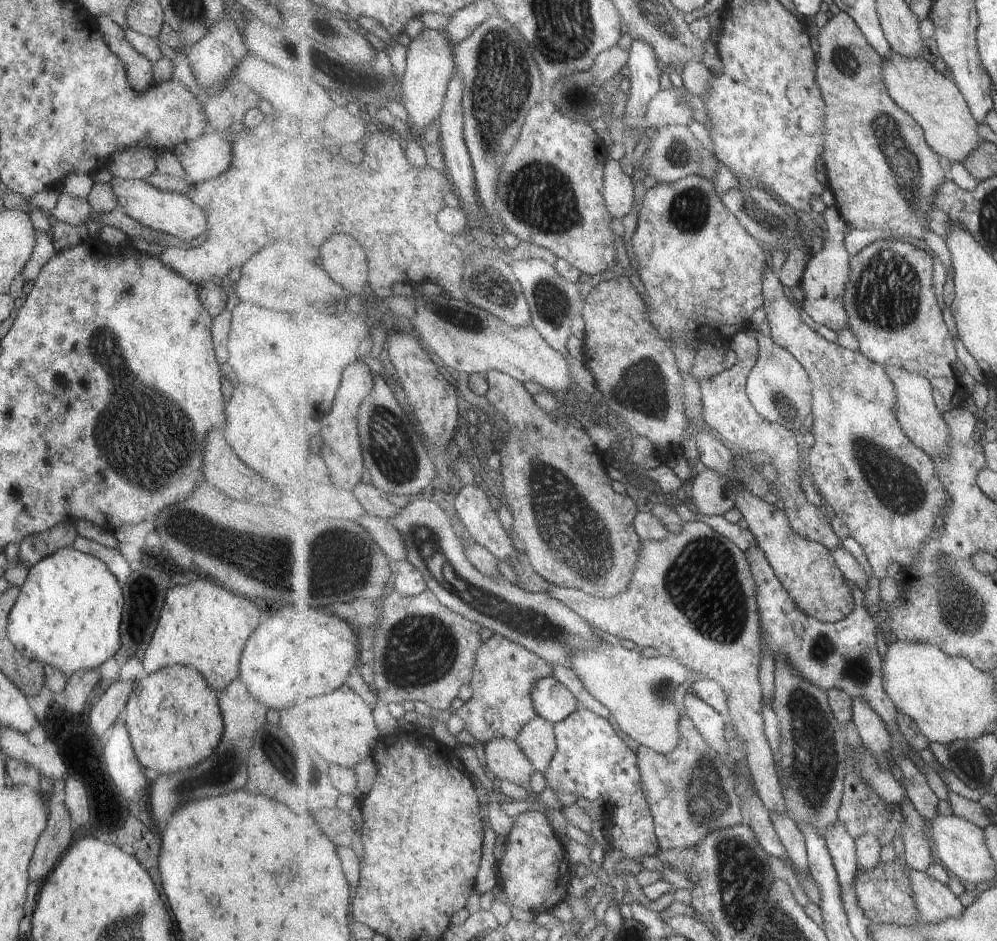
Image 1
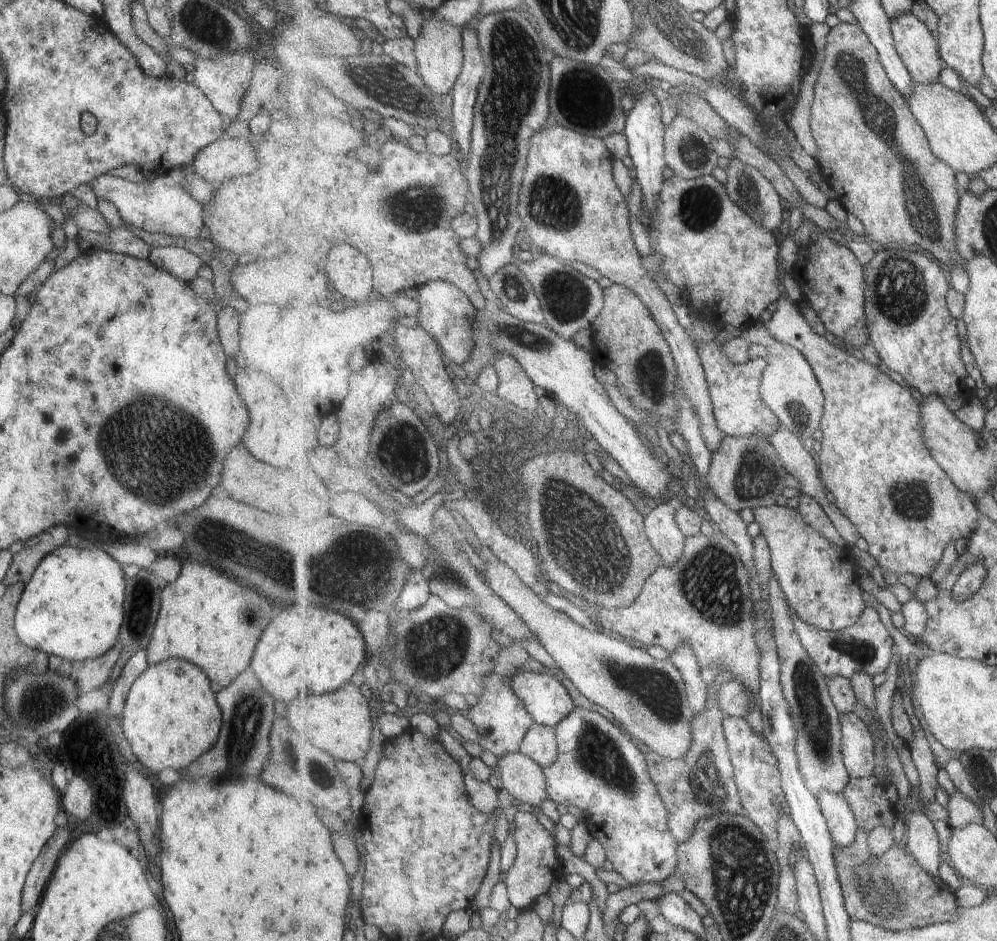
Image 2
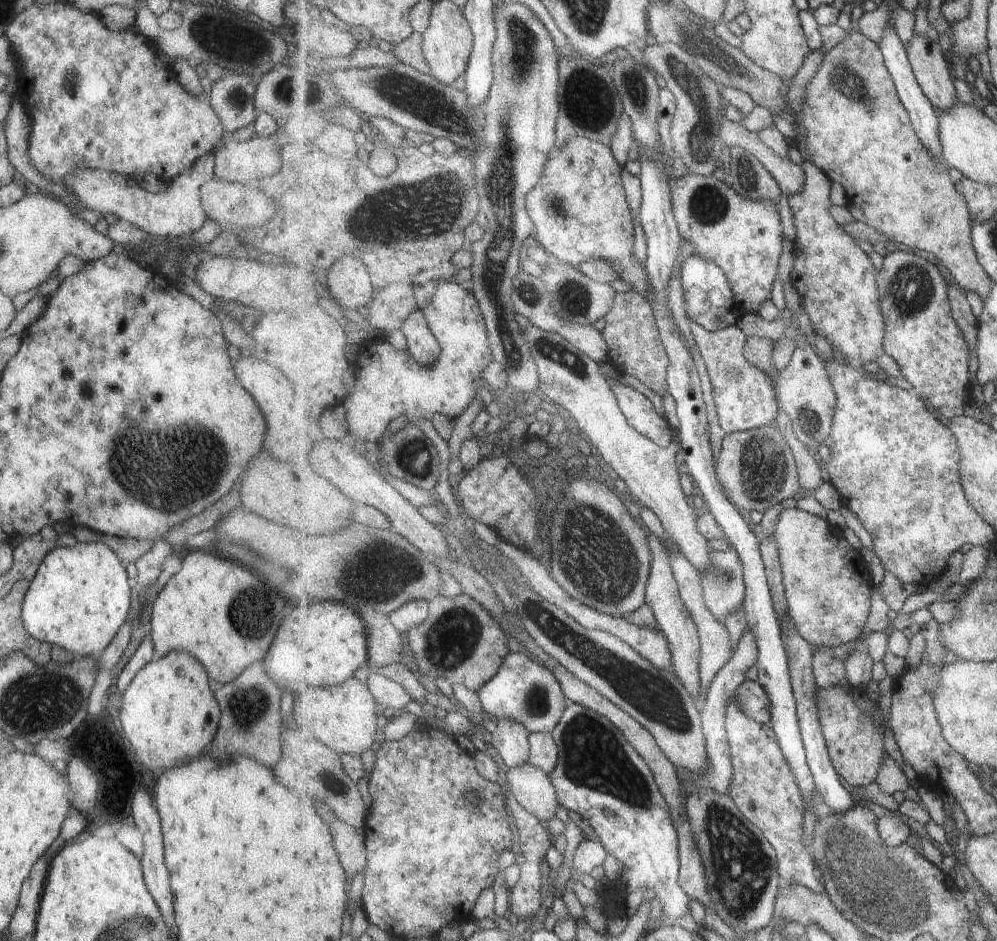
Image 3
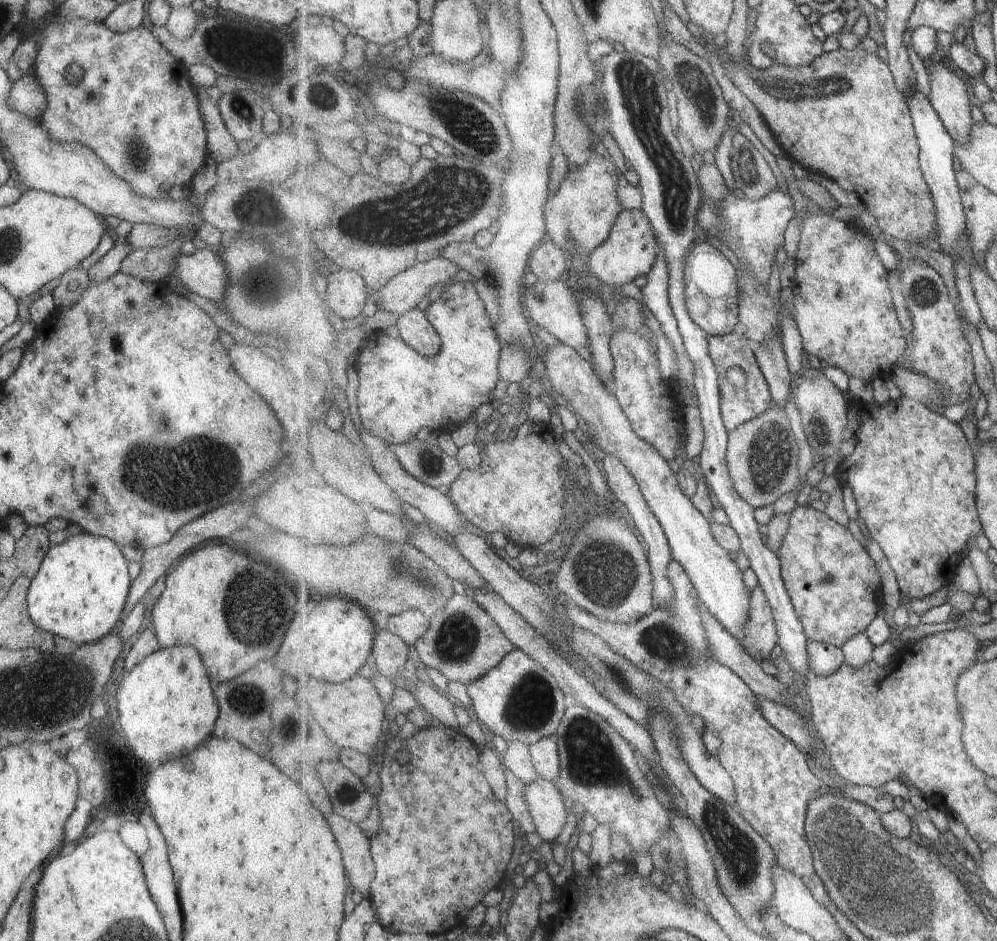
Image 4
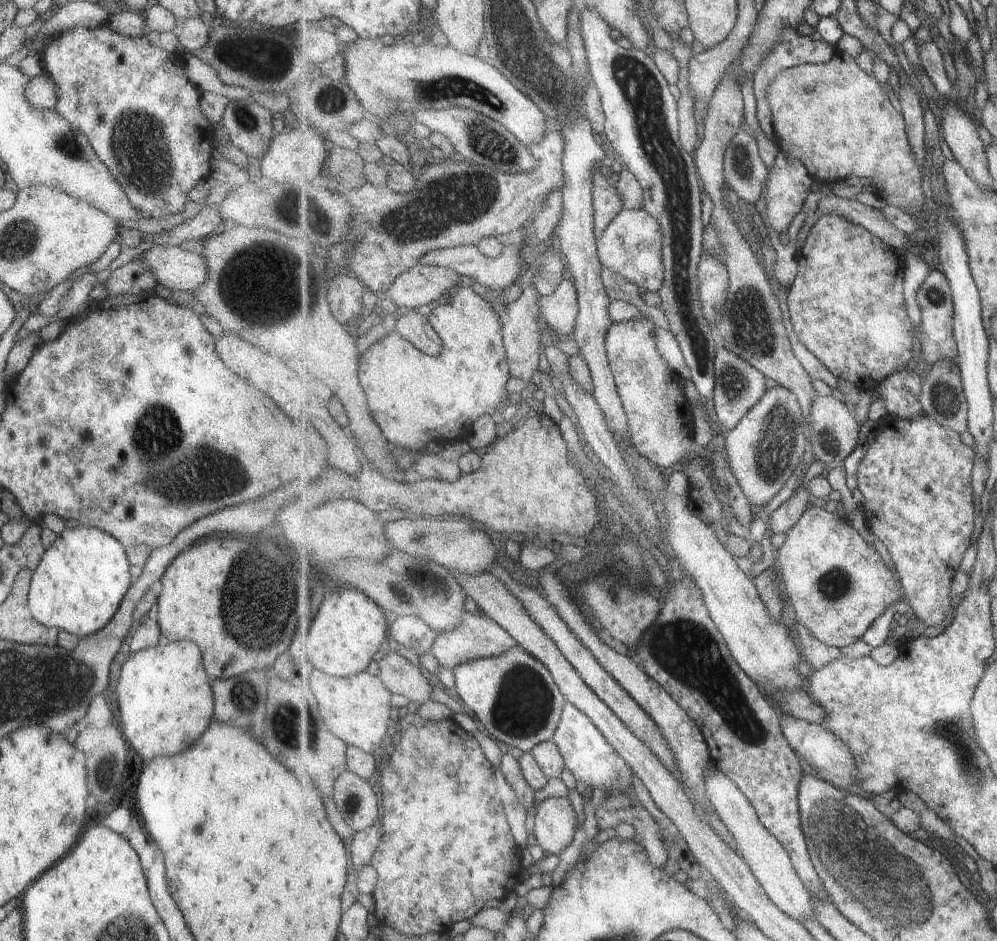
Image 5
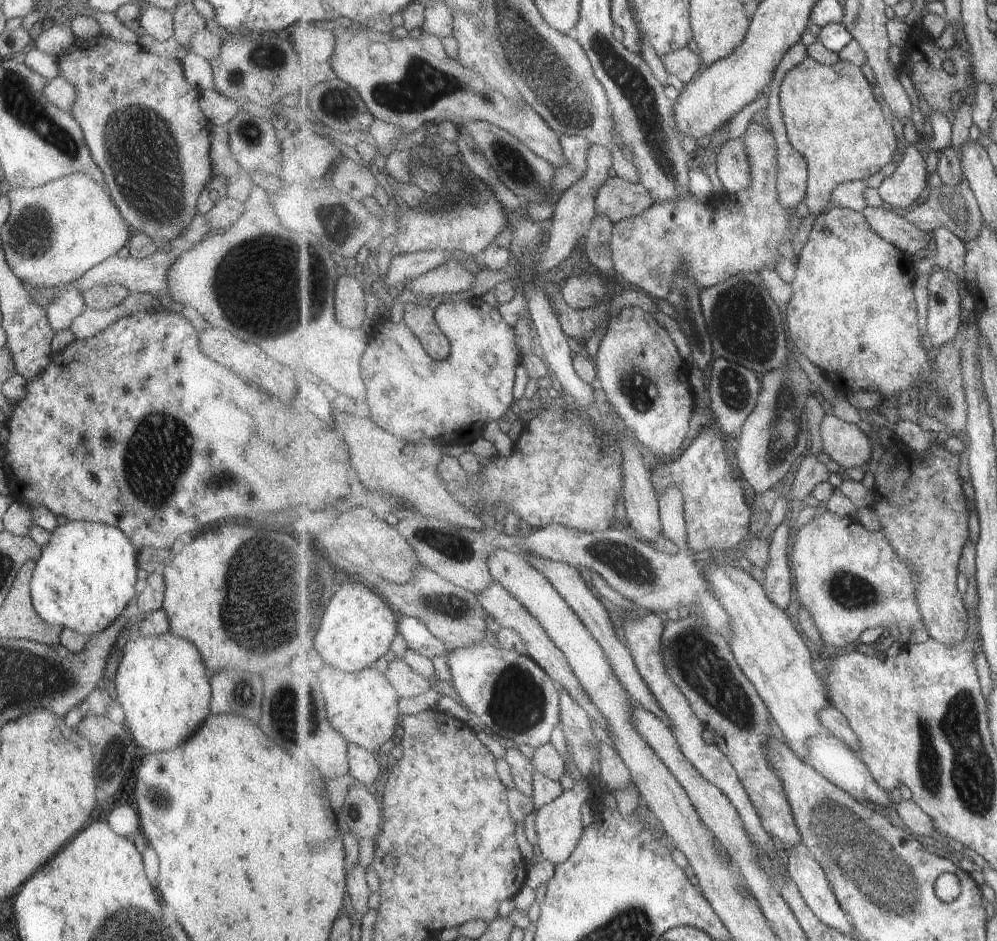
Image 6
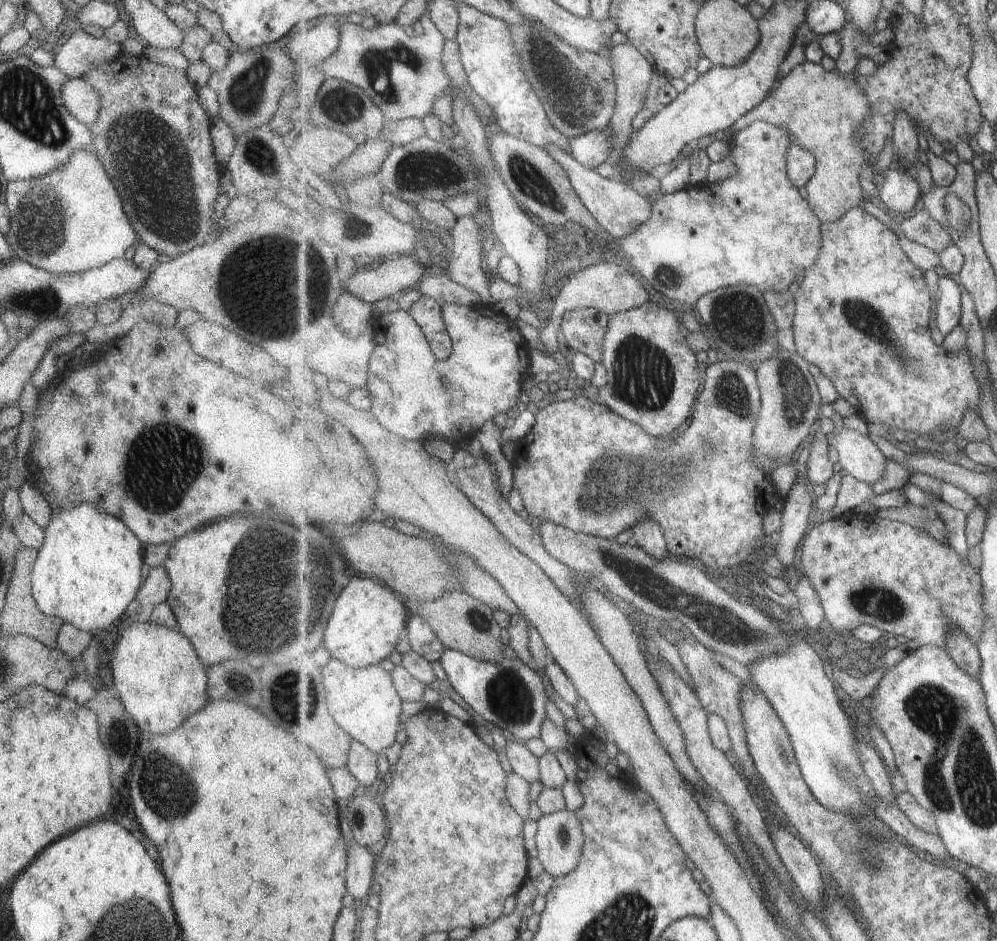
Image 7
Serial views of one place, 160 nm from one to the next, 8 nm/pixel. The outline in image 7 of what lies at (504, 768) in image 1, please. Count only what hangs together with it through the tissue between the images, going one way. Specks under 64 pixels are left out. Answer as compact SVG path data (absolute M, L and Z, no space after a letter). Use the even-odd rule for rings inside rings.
M562 810L552 815L542 815L538 820L538 830L535 834L535 845L538 851L538 858L545 867L545 870L553 875L553 878L564 877L572 873L583 856L584 844L586 841L584 829L577 818L575 811Z

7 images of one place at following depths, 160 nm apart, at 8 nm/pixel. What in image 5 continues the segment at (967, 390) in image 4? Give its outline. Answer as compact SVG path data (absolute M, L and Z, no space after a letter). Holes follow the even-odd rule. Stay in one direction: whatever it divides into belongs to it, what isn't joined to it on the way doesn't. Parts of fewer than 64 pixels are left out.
M934 270L929 273L927 280L918 292L918 301L922 310L922 334L920 343L927 369L935 363L951 361L956 364L959 356L958 344L954 332L954 298L948 277L944 272Z

